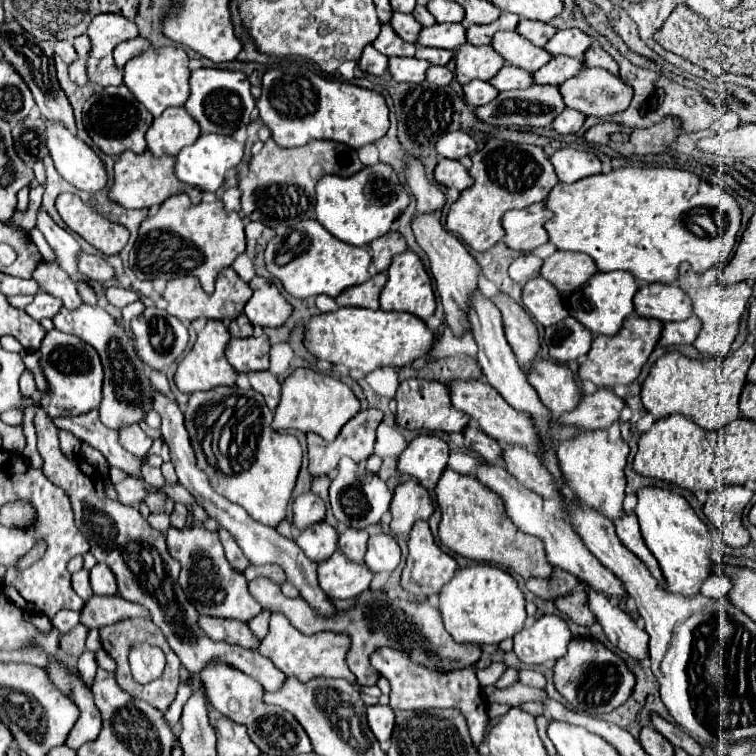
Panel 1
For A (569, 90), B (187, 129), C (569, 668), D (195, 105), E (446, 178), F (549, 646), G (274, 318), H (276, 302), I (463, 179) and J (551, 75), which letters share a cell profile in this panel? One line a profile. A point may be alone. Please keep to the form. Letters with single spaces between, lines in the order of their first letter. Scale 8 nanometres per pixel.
A
B
C
D
E I
F
G H
J

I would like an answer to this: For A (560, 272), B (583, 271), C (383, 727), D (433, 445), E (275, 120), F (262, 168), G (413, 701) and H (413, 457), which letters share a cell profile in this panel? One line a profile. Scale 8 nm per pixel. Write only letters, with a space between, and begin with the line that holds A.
A B
C
D H
E
F
G

